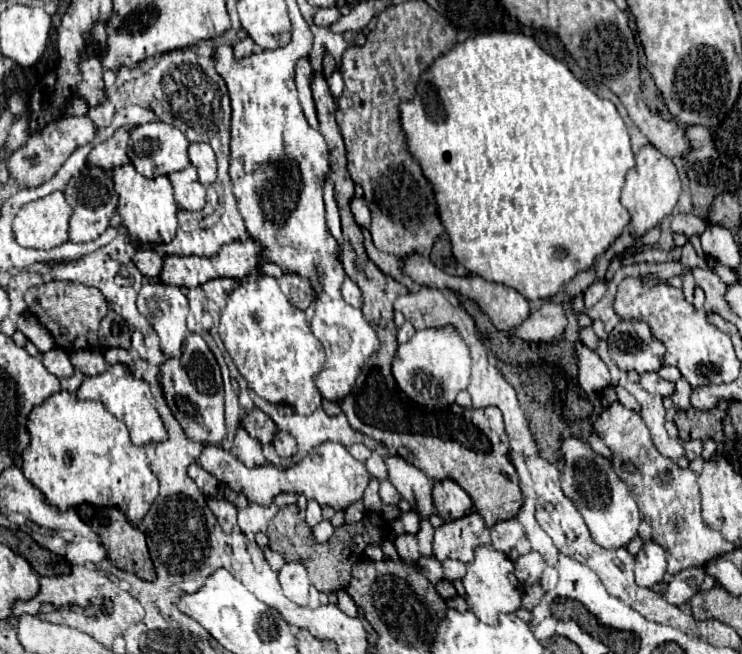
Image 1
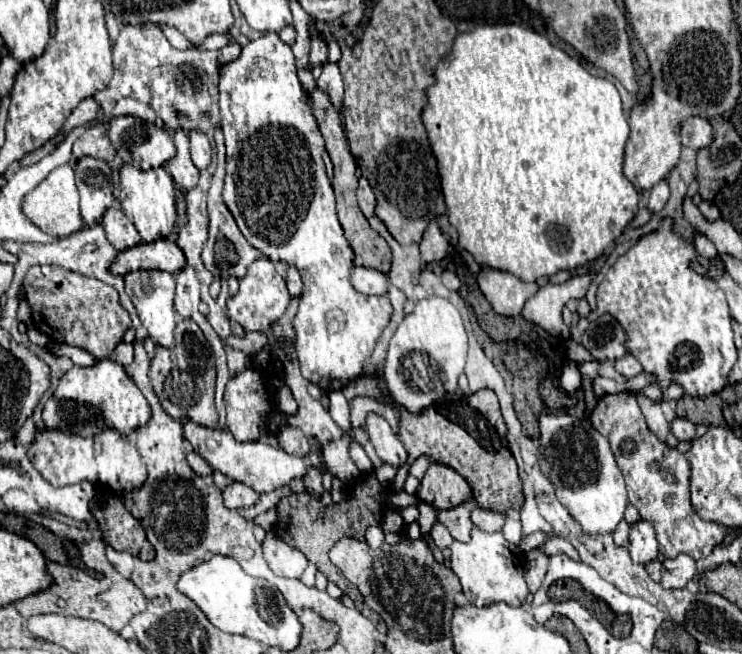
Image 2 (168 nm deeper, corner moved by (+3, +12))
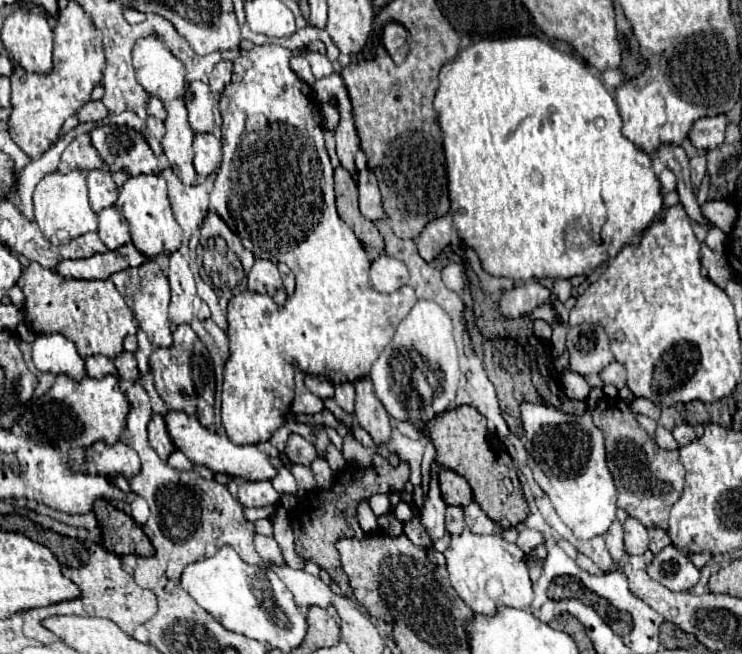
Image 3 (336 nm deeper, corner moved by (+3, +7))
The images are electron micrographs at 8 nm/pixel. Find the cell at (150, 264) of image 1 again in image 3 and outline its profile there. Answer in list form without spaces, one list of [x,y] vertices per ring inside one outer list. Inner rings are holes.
[[[107,207],[99,213],[99,239],[111,251],[131,243],[129,225],[127,225],[125,217],[115,207]]]

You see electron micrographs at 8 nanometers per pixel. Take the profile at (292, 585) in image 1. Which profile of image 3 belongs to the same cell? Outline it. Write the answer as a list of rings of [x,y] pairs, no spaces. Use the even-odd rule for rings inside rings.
[[[255,535],[255,549],[261,555],[261,559],[267,565],[275,565],[275,567],[283,567],[283,555],[281,549],[277,545],[277,541],[273,537],[265,537],[265,535]]]

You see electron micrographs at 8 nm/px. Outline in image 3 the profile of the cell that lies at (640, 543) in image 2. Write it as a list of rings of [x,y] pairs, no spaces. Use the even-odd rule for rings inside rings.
[[[627,517],[623,523],[625,529],[625,549],[629,555],[643,555],[649,549],[649,535],[647,529],[641,525],[641,521]]]

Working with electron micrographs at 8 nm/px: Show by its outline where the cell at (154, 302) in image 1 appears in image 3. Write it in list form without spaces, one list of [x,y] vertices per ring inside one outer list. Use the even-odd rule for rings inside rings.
[[[155,259],[147,261],[139,269],[125,269],[119,271],[111,277],[111,281],[117,285],[121,295],[131,301],[131,311],[135,313],[135,319],[139,321],[139,327],[147,333],[149,341],[157,347],[171,347],[173,345],[173,333],[171,333],[171,323],[169,323],[169,299],[171,299],[171,289],[165,273],[157,265]]]

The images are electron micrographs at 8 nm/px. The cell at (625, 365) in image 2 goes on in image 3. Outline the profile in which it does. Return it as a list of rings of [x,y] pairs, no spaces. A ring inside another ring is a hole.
[[[613,361],[611,365],[607,365],[599,375],[601,375],[601,379],[603,379],[605,385],[615,385],[617,389],[625,387],[625,383],[627,383],[627,371],[617,361]]]

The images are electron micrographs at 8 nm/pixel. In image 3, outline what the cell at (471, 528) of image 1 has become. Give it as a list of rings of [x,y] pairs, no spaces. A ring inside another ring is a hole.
[[[447,507],[447,531],[451,535],[461,535],[465,521],[463,521],[463,509],[461,507]]]

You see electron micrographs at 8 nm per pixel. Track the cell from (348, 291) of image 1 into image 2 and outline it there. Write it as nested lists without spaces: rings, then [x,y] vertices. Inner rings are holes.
[[[363,266],[353,268],[351,282],[363,294],[387,294],[387,290],[391,286],[389,274],[379,272],[375,268],[363,268]]]

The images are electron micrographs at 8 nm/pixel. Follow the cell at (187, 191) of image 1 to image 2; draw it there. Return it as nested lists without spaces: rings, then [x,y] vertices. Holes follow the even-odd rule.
[[[177,128],[173,132],[173,142],[175,142],[177,154],[167,164],[167,170],[169,170],[171,178],[173,178],[173,182],[181,190],[195,188],[197,182],[199,182],[199,170],[195,168],[195,164],[191,162],[191,156],[189,156],[189,138],[187,138],[187,132],[181,130],[181,128]]]

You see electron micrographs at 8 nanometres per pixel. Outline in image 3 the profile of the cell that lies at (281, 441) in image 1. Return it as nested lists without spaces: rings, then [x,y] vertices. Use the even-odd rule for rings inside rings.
[[[289,435],[289,441],[285,445],[285,455],[289,457],[291,463],[305,467],[309,467],[317,459],[315,447],[309,441],[305,441],[301,435]]]

